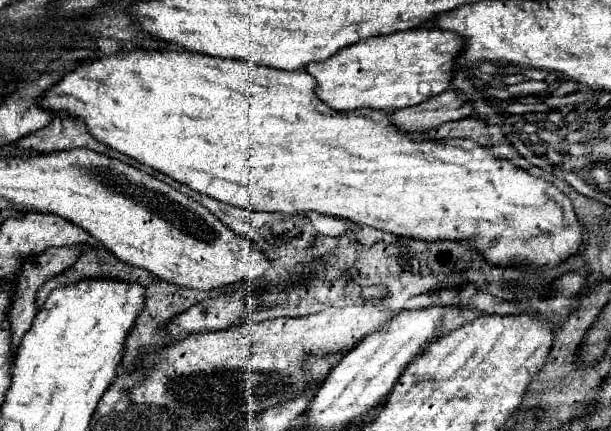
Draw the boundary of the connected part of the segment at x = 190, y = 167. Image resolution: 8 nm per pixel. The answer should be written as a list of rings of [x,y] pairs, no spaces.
[[[118,50],[108,56],[94,56],[82,60],[74,70],[66,72],[52,88],[48,88],[38,100],[42,108],[48,112],[58,112],[60,116],[70,116],[86,124],[88,132],[102,144],[174,178],[176,182],[182,182],[190,186],[192,190],[212,196],[214,200],[248,208],[248,210],[260,210],[260,212],[282,212],[282,214],[300,214],[300,212],[320,212],[336,218],[352,220],[354,224],[366,224],[382,232],[390,232],[396,236],[406,238],[420,238],[420,240],[474,240],[474,248],[482,252],[482,256],[492,264],[502,266],[546,266],[546,264],[558,264],[570,254],[578,252],[578,246],[582,242],[582,228],[578,226],[574,208],[570,200],[550,182],[542,178],[530,176],[526,170],[516,168],[514,164],[496,158],[488,154],[482,146],[478,146],[472,140],[426,140],[422,136],[408,136],[394,128],[394,124],[388,118],[386,110],[370,110],[370,108],[358,108],[356,112],[332,112],[322,100],[314,94],[316,80],[308,76],[304,70],[278,70],[268,66],[250,64],[238,58],[214,58],[208,54],[196,54],[196,52],[178,52],[178,50]]]

